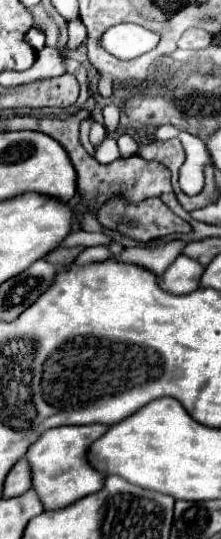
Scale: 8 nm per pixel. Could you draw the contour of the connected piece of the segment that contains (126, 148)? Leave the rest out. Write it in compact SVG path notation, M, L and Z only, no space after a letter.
M129 134L119 136L117 144L119 144L119 150L121 150L121 156L123 156L123 158L129 158L129 156L136 155L139 149L137 142L135 142Z

